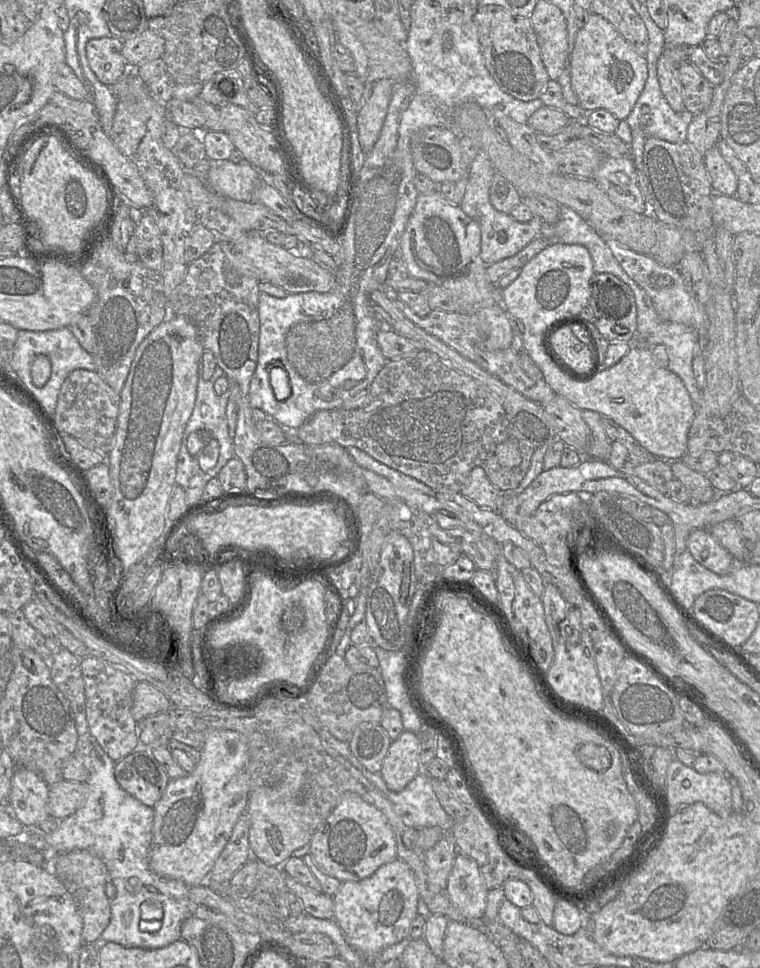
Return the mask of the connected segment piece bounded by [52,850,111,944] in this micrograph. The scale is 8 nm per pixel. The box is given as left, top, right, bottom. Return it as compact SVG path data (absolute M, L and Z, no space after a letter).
M75 850L58 855L52 863L52 871L61 880L77 903L83 921L82 939L84 943L95 942L100 938L111 918L111 899L107 897L105 892L106 884L110 879L105 863L99 857L86 850Z

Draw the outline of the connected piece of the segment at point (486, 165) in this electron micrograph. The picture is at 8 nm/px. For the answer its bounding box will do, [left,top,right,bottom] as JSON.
[459,151,542,265]

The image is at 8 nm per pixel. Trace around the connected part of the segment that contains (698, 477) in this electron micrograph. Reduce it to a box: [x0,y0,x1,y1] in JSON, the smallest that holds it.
[670,460,725,503]

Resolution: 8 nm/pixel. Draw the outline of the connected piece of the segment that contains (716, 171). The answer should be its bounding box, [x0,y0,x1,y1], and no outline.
[703,145,738,196]

